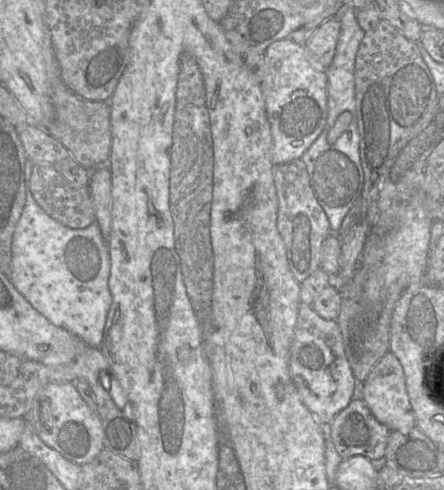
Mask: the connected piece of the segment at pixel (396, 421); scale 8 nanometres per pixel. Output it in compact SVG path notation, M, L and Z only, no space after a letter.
M387 352L372 368L363 382L364 402L373 416L391 432L407 432L416 426L416 419L406 390L403 368L397 357Z

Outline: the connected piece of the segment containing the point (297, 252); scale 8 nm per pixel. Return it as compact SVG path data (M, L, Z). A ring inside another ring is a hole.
M301 159L273 165L273 179L278 199L277 230L286 249L289 269L301 284L320 267L322 245L331 233L329 221L315 199L306 165Z

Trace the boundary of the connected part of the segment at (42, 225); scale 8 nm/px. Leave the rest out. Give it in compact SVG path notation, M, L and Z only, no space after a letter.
M26 190L26 202L17 222L11 243L11 265L8 277L14 287L23 295L23 297L31 304L31 306L48 319L55 326L61 327L68 332L80 338L86 345L90 347L99 347L103 339L106 318L111 306L112 297L109 290L108 279L110 274L110 256L109 246L103 238L100 227L95 222L83 229L72 229L64 226L54 218L50 217L36 202L30 190Z

